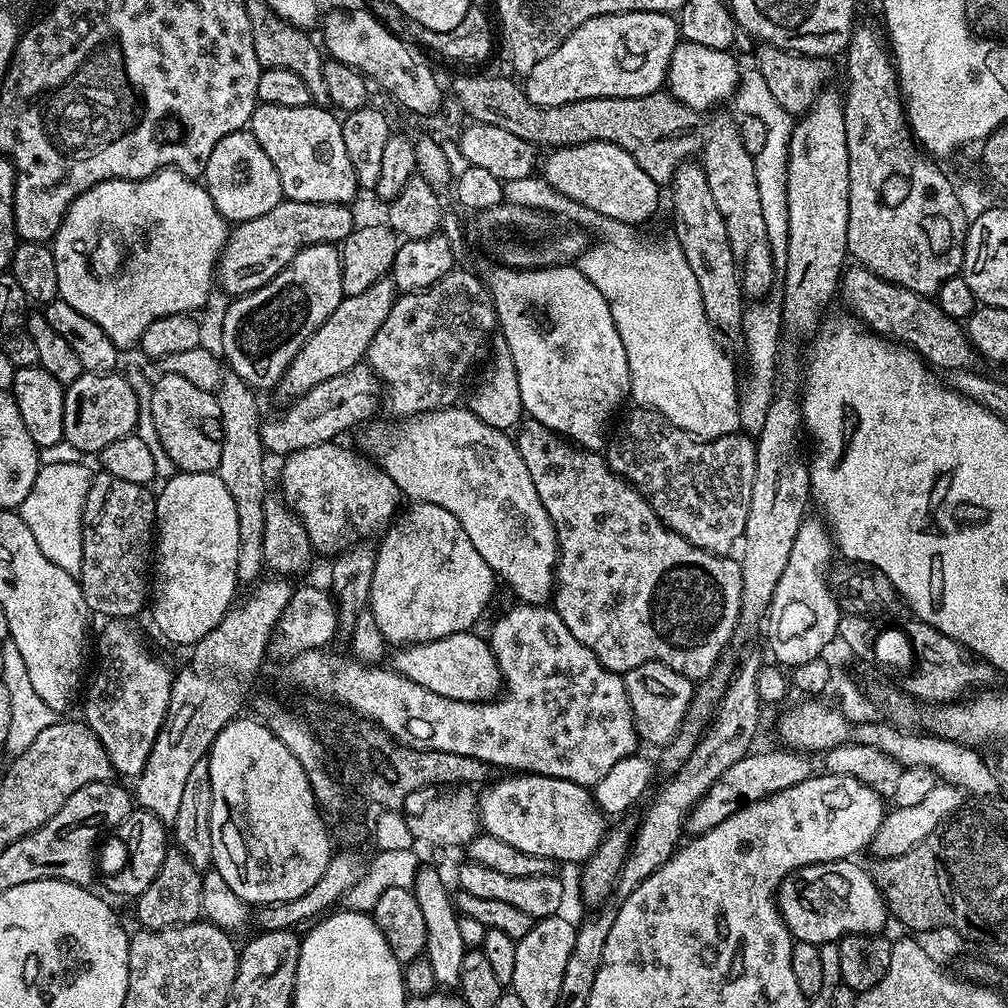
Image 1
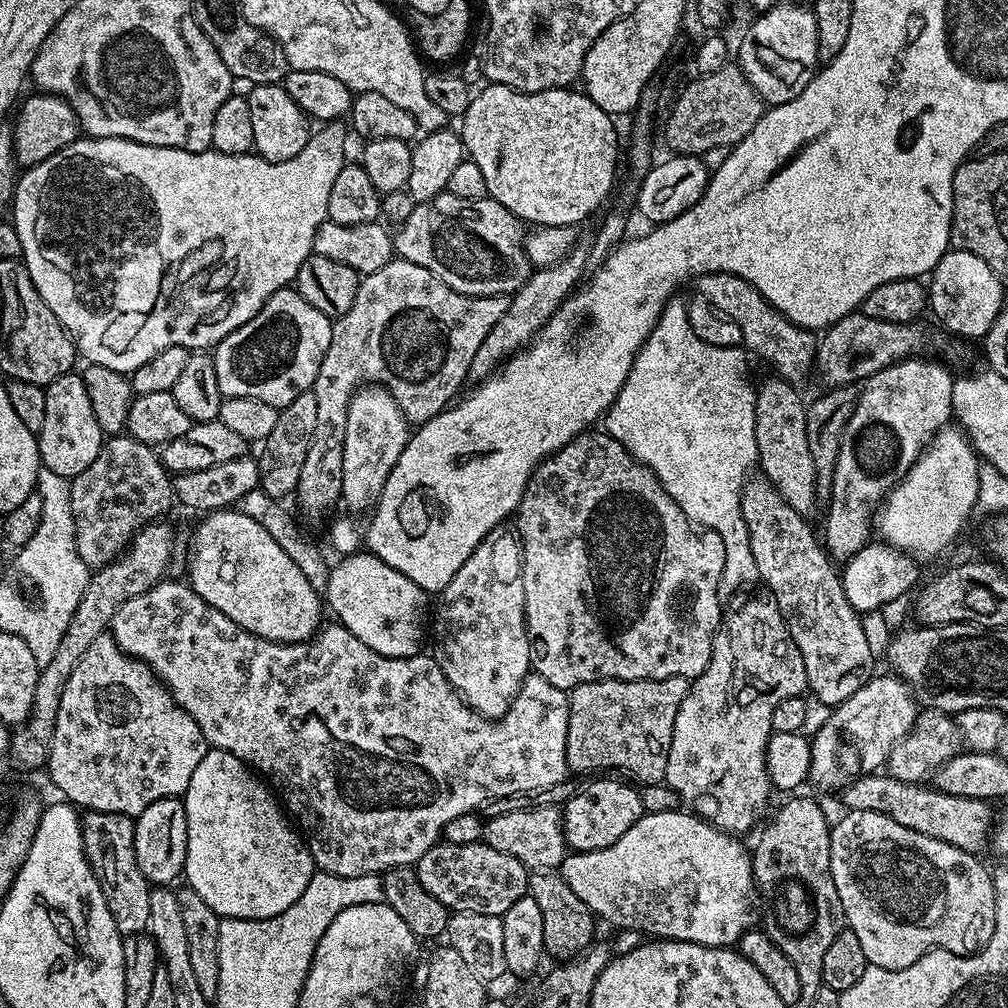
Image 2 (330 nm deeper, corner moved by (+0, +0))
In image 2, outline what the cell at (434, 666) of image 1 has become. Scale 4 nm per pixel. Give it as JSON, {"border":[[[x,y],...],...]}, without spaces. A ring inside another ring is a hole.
{"border":[[[239,510],[210,512],[201,520],[204,521],[197,526],[196,533],[192,536],[192,561],[188,564],[186,577],[198,598],[214,606],[214,610],[226,614],[230,622],[242,626],[242,630],[258,638],[279,644],[297,644],[311,640],[322,627],[320,615],[326,612],[321,593],[314,591],[297,563],[270,538],[269,531]]]}

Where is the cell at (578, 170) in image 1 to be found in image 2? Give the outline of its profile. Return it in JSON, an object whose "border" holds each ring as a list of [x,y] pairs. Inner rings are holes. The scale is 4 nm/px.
{"border":[[[489,83],[488,88],[484,88],[480,93],[473,95],[468,101],[468,109],[464,112],[462,123],[464,125],[458,128],[460,137],[464,139],[464,151],[467,159],[472,160],[482,170],[482,178],[486,178],[486,190],[488,196],[497,200],[510,214],[514,214],[528,226],[580,226],[587,216],[592,216],[604,204],[604,199],[612,192],[612,183],[616,180],[616,159],[621,159],[622,148],[616,141],[617,121],[599,108],[592,99],[583,91],[567,88],[551,88],[541,92],[519,92],[513,88],[507,88],[501,84]]]}

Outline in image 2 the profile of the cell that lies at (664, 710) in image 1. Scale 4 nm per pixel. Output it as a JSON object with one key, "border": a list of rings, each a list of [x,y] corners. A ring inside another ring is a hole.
{"border":[[[685,676],[661,680],[595,680],[579,684],[568,692],[568,729],[566,758],[573,773],[588,772],[591,768],[625,768],[644,784],[659,784],[664,779],[670,754],[670,738],[674,734],[674,718],[688,693]]]}

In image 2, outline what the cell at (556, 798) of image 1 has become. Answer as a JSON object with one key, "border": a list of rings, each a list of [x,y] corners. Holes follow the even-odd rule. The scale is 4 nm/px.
{"border":[[[592,780],[581,792],[569,798],[568,805],[563,805],[564,838],[572,852],[602,850],[618,842],[618,838],[622,838],[622,834],[626,834],[626,830],[643,815],[645,810],[635,787],[620,780]]]}

